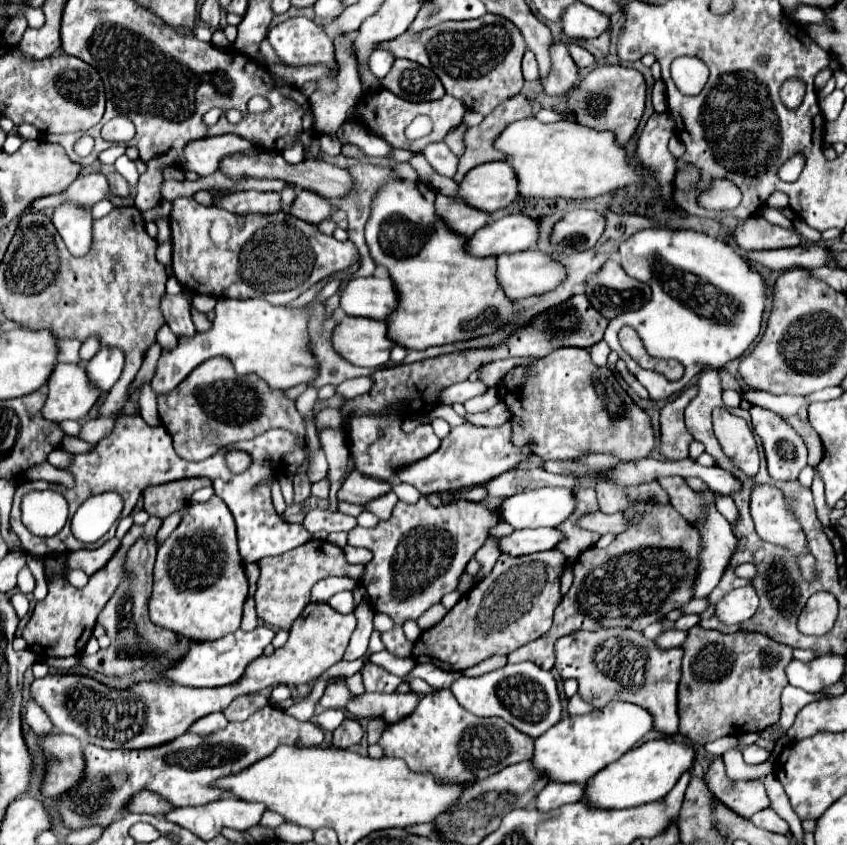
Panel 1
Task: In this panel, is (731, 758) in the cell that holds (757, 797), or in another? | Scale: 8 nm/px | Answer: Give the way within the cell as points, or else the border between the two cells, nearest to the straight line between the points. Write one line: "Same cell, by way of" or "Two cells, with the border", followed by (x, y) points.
Two cells, with the border (721, 757), (723, 759), (726, 775), (729, 776), (729, 778), (732, 781), (736, 782), (763, 780)

